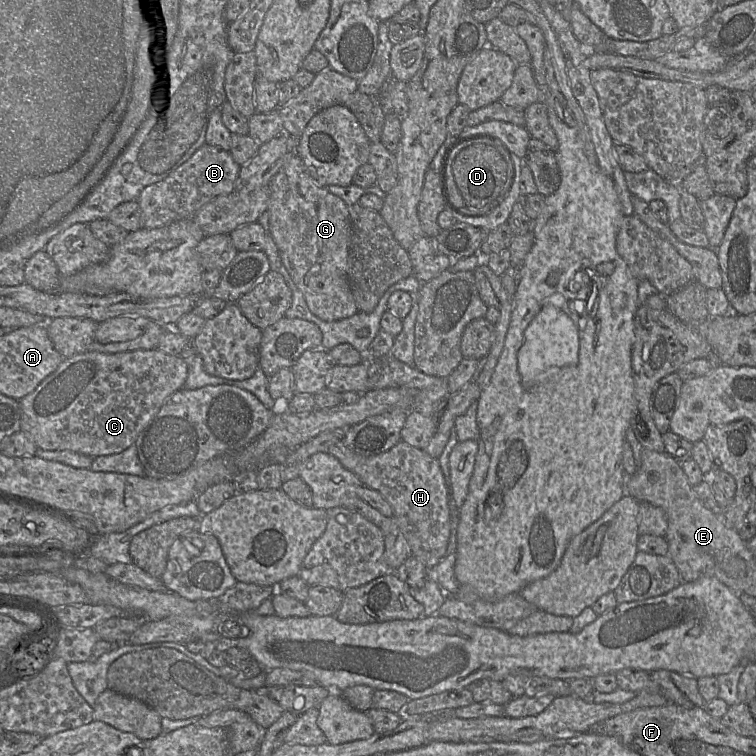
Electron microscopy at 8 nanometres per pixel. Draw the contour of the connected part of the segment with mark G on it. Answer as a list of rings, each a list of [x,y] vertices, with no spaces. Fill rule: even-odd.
[[[296,153],[287,159],[272,177],[269,232],[278,249],[281,262],[302,293],[312,314],[325,321],[339,321],[358,312],[347,278],[351,244],[349,206],[316,184]]]

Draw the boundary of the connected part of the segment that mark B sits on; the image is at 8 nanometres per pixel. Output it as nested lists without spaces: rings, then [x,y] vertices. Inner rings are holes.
[[[204,143],[165,179],[142,190],[137,199],[141,210],[141,228],[161,228],[175,221],[193,218],[206,203],[235,191],[240,167],[229,151]]]

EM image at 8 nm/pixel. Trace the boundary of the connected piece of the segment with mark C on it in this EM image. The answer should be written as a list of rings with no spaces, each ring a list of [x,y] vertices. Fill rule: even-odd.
[[[158,349],[114,354],[86,351],[64,359],[33,392],[19,400],[20,431],[43,450],[69,450],[92,458],[118,454],[135,443],[167,399],[183,388],[187,376],[188,365],[180,356],[168,355]]]

